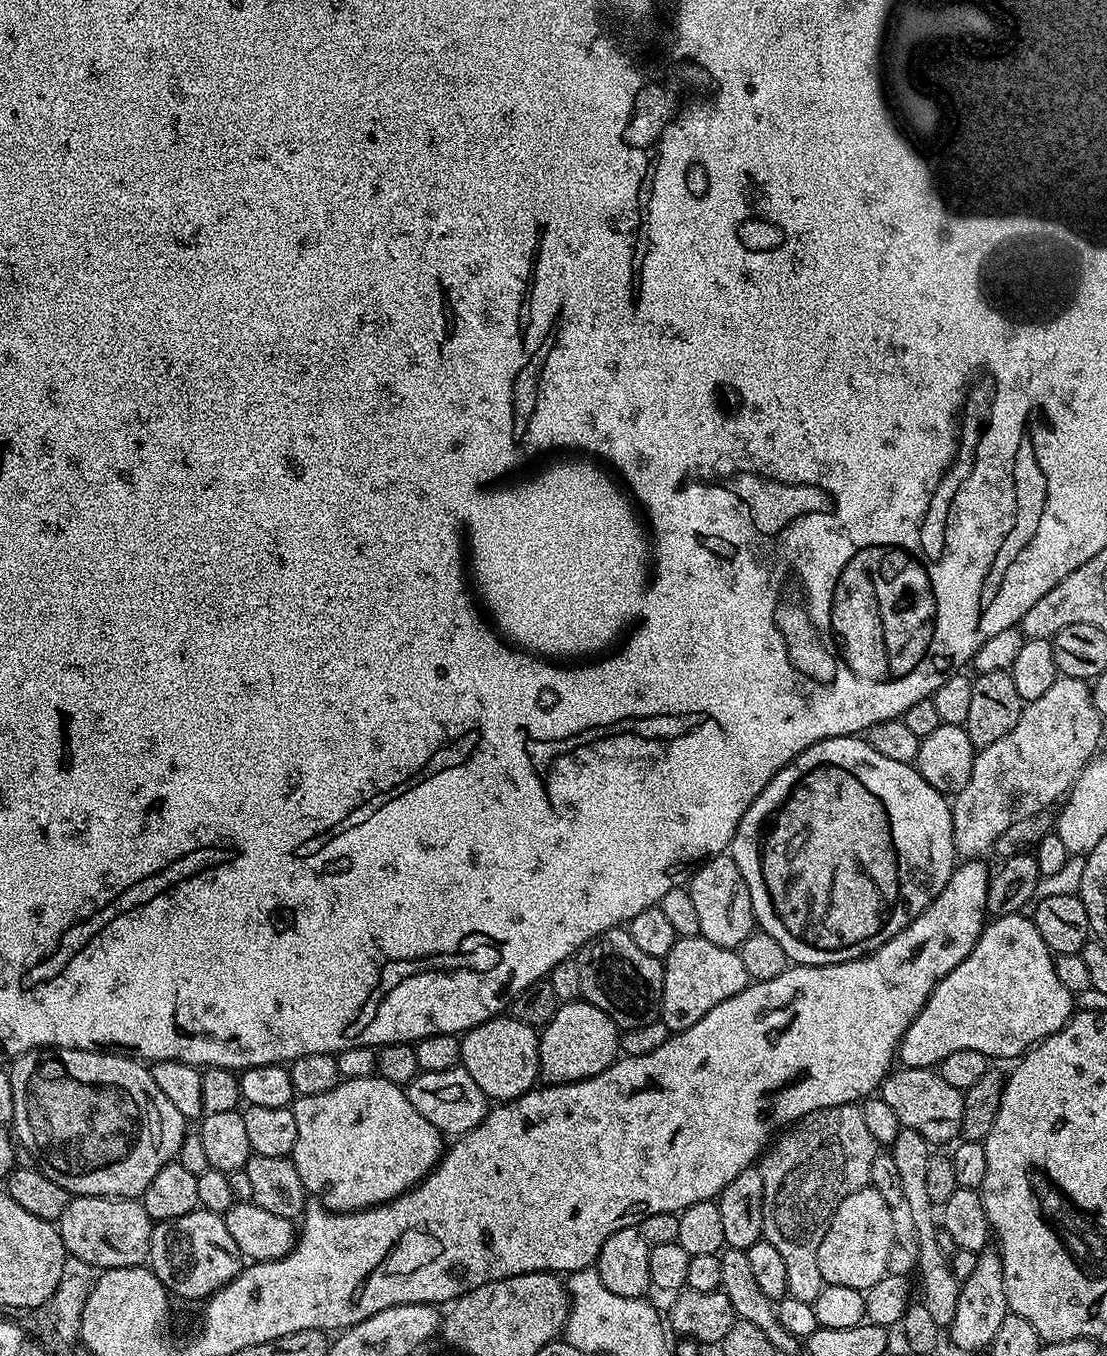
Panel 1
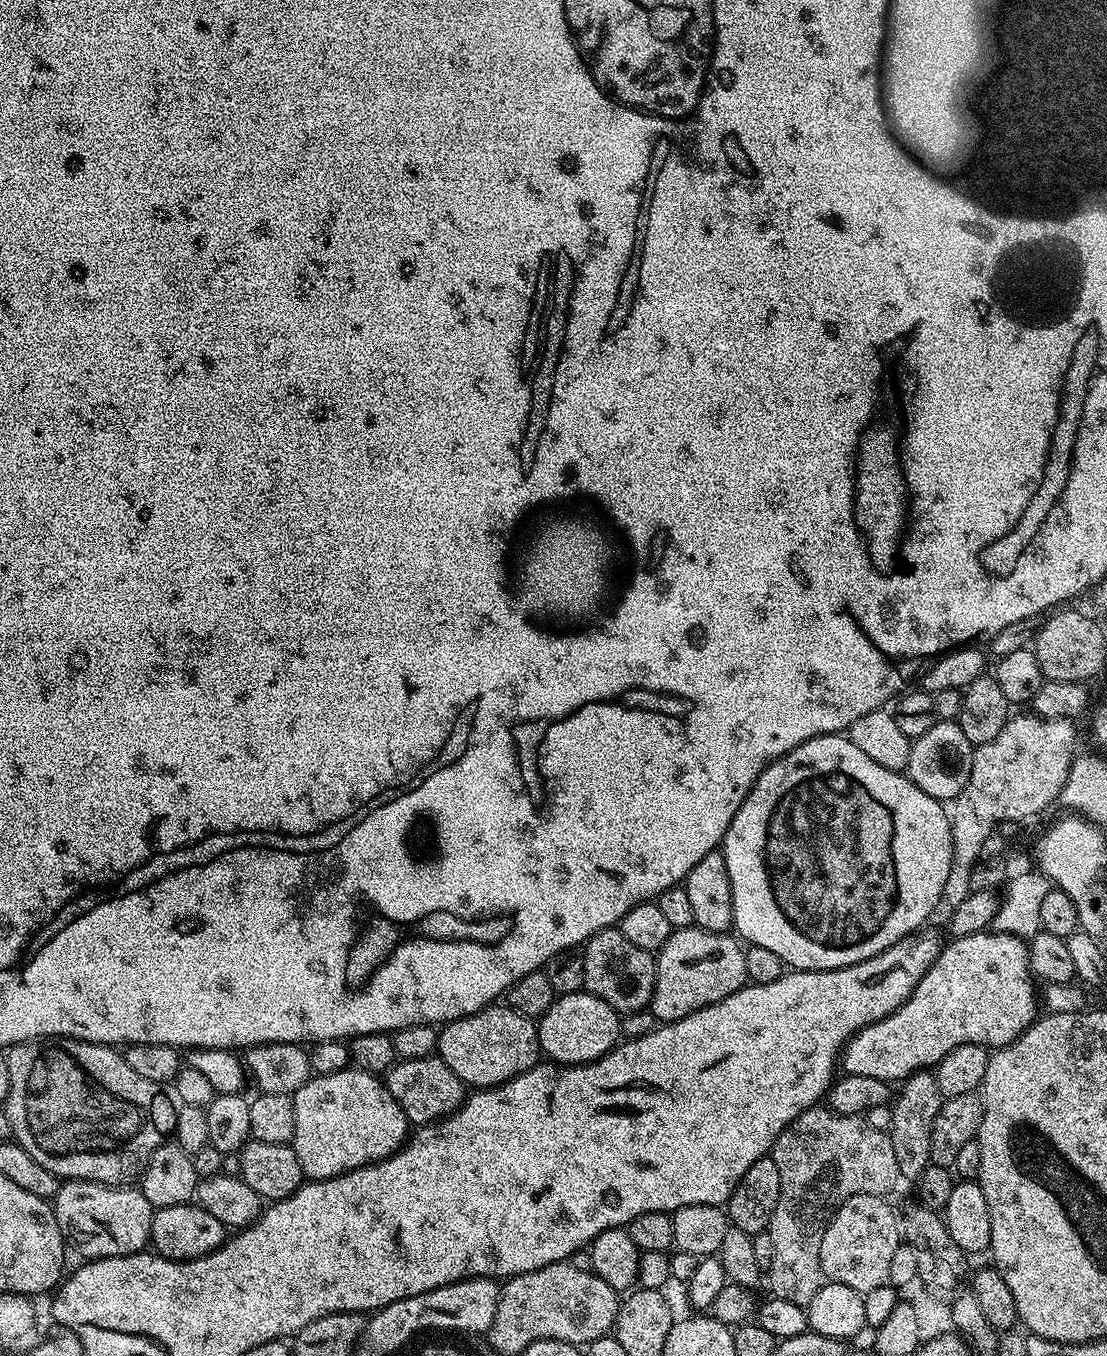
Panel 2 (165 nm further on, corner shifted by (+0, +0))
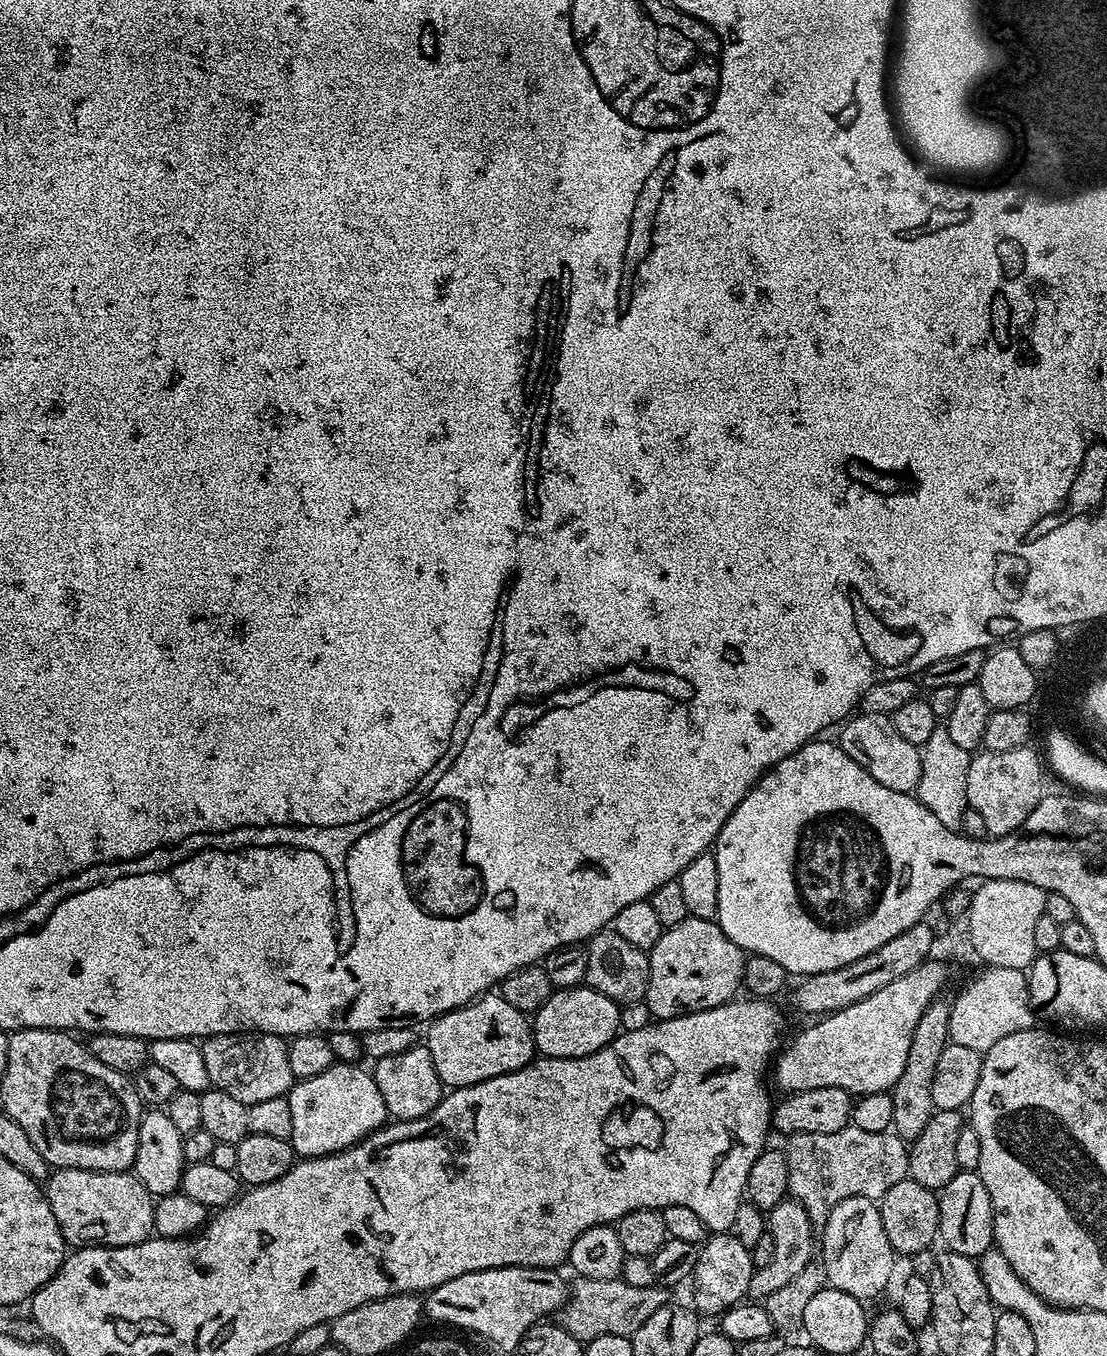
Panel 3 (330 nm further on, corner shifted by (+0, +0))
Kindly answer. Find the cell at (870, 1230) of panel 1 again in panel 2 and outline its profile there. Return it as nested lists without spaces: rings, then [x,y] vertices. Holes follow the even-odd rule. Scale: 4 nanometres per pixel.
[[[862,1194],[849,1198],[837,1212],[822,1234],[822,1270],[833,1284],[850,1286],[850,1290],[866,1293],[889,1283],[890,1262],[894,1250],[902,1243],[902,1226],[896,1221],[896,1212],[882,1196]]]

